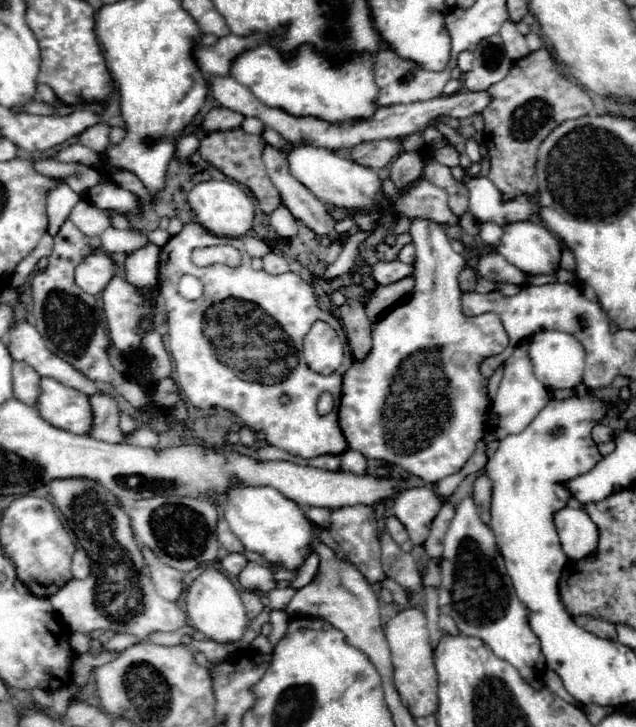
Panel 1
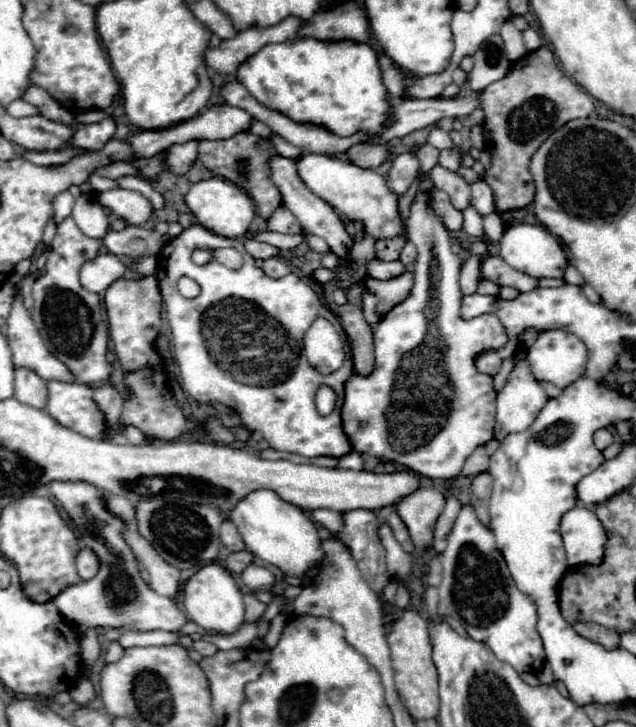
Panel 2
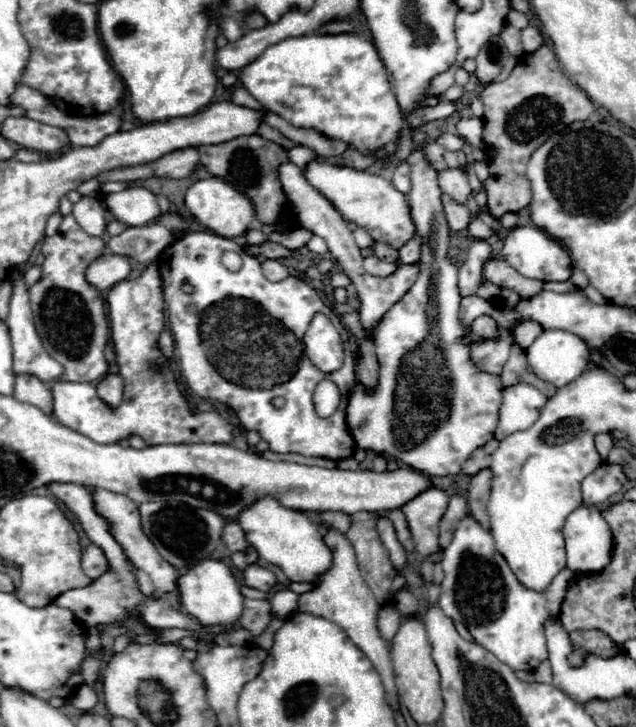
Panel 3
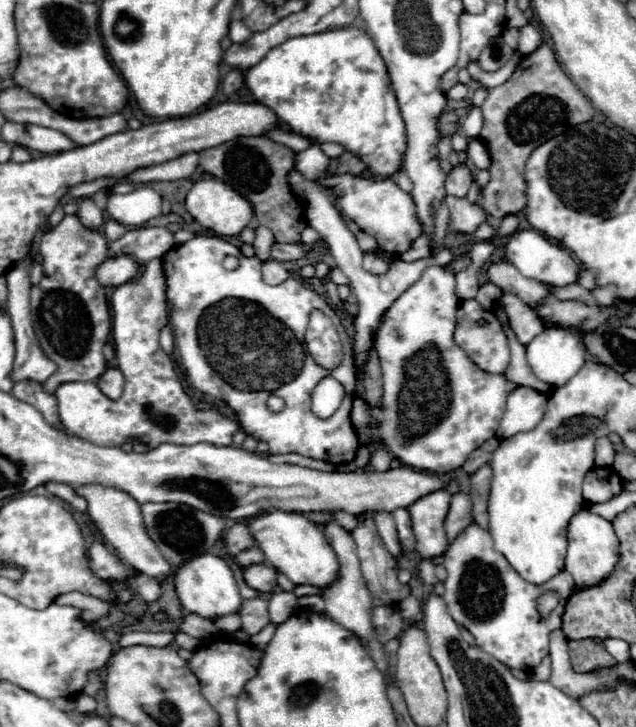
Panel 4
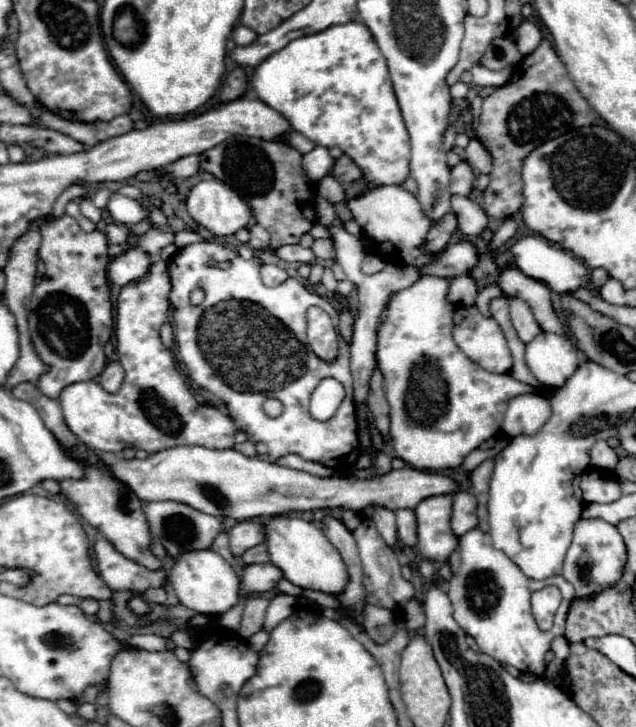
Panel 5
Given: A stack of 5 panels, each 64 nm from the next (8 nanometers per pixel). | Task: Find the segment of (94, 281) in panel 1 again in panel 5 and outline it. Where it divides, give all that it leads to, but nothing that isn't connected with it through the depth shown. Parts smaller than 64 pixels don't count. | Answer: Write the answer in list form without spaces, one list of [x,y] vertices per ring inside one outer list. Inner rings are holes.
[[[140,248],[126,250],[124,254],[116,256],[108,266],[108,280],[118,286],[126,286],[128,282],[134,282],[142,278],[152,266],[152,256],[148,252],[142,252]]]

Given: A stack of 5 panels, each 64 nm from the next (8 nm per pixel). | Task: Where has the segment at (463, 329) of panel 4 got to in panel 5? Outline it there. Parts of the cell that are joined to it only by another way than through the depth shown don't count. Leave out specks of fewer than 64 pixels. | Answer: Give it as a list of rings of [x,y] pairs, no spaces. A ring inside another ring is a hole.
[[[474,308],[454,312],[454,342],[488,372],[508,374],[512,368],[512,356],[500,326],[496,320],[476,314]]]

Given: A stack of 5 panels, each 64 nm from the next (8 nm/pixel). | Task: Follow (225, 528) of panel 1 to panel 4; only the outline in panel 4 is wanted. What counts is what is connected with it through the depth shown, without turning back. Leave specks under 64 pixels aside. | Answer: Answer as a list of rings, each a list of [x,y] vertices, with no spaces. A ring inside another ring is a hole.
[[[236,522],[232,528],[228,528],[226,534],[224,534],[224,542],[226,542],[226,548],[228,548],[230,556],[236,556],[238,552],[248,550],[256,544],[254,536],[250,534],[248,522]]]

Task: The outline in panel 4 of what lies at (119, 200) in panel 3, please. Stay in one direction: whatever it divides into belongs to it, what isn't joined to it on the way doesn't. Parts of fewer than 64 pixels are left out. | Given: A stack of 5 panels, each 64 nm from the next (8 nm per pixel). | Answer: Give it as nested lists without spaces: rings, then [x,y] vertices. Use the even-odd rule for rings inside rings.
[[[138,186],[130,194],[110,194],[106,210],[112,216],[112,220],[130,228],[138,228],[144,222],[160,216],[160,206],[162,198],[154,190]]]

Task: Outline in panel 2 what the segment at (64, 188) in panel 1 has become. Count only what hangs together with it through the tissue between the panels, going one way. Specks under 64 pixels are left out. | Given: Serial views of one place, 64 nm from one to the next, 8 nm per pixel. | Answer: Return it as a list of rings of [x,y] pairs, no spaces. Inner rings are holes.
[[[62,192],[54,198],[54,220],[62,222],[66,216],[70,216],[74,206],[74,198],[70,192]]]

